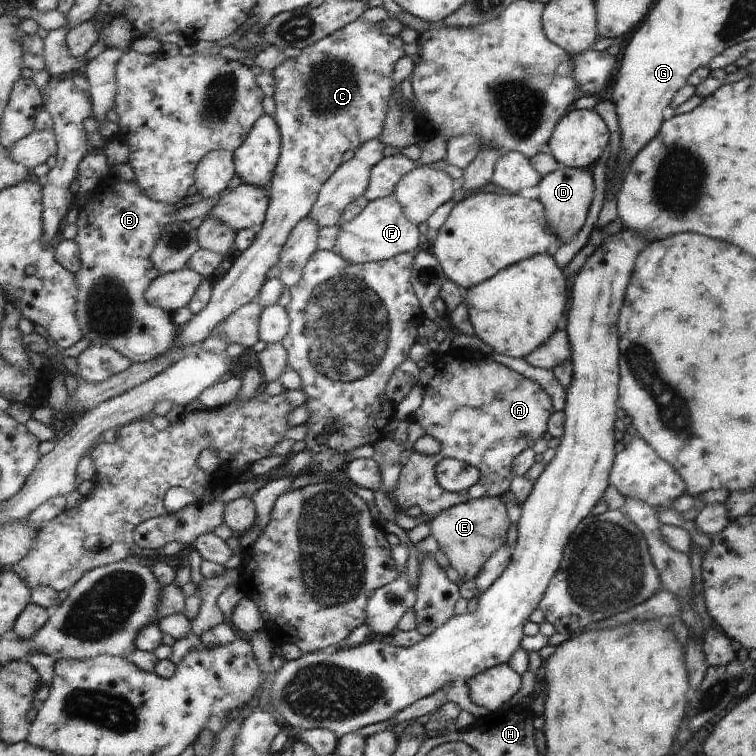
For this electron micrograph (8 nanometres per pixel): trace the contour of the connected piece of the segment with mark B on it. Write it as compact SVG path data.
M112 172L110 177L103 178L98 186L91 192L89 201L85 203L78 214L78 232L75 236L76 242L80 245L80 256L82 258L83 269L76 273L78 278L77 282L79 285L79 295L78 295L78 318L82 324L82 330L85 334L84 338L89 339L90 345L110 345L114 347L118 352L121 352L124 356L127 356L134 363L146 363L150 360L155 360L158 356L161 356L164 352L167 352L175 344L175 340L179 338L180 328L176 325L172 313L159 306L153 306L153 304L147 302L146 294L149 290L149 286L161 276L161 272L155 268L153 260L151 260L151 254L153 250L157 248L157 242L163 234L163 230L167 226L171 226L173 222L181 222L179 217L175 215L176 211L179 210L179 206L173 206L173 204L167 204L165 202L157 202L153 198L149 198L147 194L143 194L143 190L139 188L139 184L135 180L129 182L124 181L121 178L115 176Z

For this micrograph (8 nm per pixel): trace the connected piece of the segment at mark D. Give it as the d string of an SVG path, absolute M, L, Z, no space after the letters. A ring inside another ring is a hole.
M562 166L559 170L542 177L538 190L540 191L538 199L545 207L546 220L551 232L559 236L561 244L569 244L587 222L589 208L593 204L593 194L595 194L593 173L590 169Z

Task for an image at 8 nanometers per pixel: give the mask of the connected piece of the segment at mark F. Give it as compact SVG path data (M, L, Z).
M391 195L370 201L357 218L349 222L343 221L339 225L336 242L331 250L341 254L351 264L365 264L385 261L413 250L418 251L423 246L424 240L419 226L407 218L401 202Z

